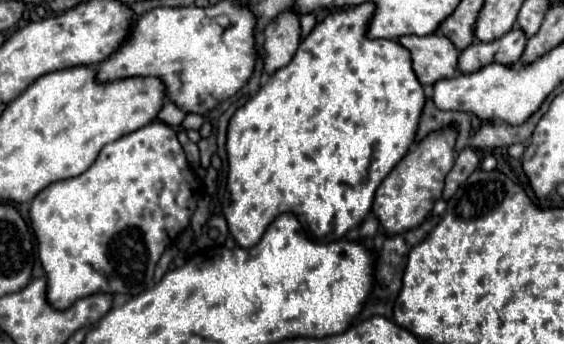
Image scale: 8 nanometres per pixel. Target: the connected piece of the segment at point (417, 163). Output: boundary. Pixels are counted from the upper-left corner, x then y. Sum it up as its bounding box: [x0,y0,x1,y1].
[373,124,459,234]

